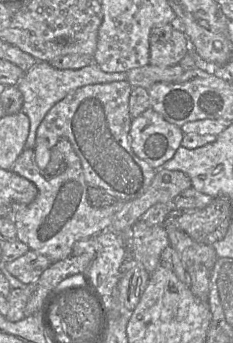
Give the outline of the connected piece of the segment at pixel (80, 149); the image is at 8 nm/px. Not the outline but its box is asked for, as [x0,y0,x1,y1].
[34,80,156,201]

